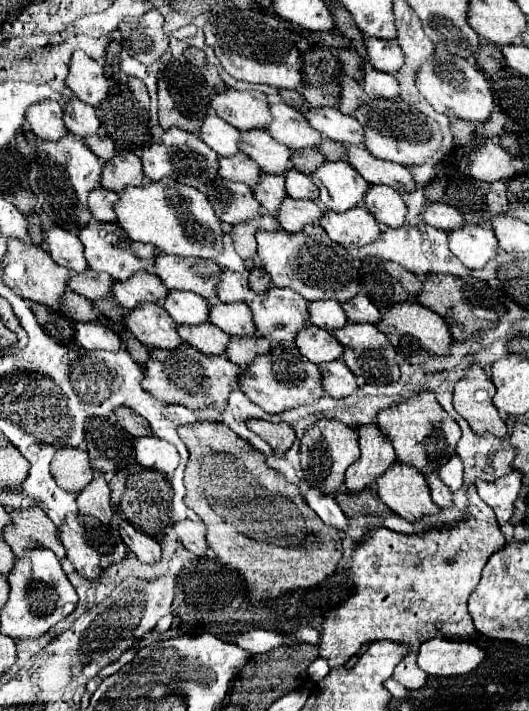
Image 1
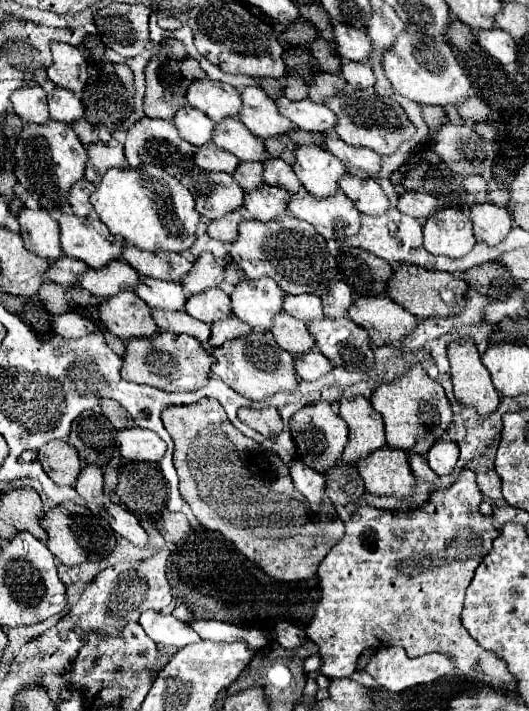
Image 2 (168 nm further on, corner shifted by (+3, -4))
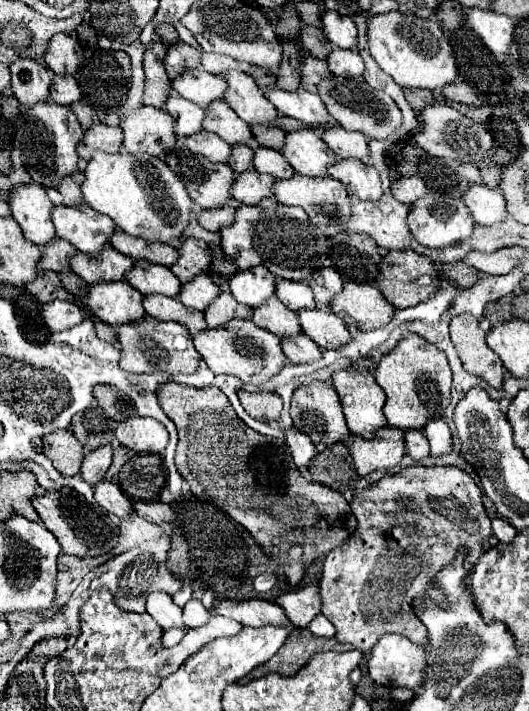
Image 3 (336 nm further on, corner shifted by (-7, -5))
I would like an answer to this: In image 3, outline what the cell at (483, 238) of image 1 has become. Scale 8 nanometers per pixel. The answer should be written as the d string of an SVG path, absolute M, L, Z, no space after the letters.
M430 191L426 195L426 199L418 199L418 203L414 203L414 207L410 207L410 209L412 211L408 213L408 227L420 245L440 249L458 239L470 237L470 233L472 233L472 215L470 215L468 207L464 205L462 197Z

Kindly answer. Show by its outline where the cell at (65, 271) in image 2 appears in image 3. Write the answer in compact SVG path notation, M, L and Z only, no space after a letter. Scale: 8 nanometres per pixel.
M56 237L54 243L46 243L46 247L42 247L42 259L38 259L38 267L62 273L70 267L68 255L72 251L74 251L74 247L70 243Z

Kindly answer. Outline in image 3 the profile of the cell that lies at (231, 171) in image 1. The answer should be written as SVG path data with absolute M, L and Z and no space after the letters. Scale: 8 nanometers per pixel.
M198 131L198 135L184 137L184 145L198 155L204 155L212 163L226 163L230 159L230 145L214 133Z

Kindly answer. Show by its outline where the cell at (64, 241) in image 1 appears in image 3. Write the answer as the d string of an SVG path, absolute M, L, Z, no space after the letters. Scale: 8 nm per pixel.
M22 183L8 191L8 205L12 217L20 225L24 237L38 247L46 245L56 237L52 223L52 201L48 199L44 187L36 183Z

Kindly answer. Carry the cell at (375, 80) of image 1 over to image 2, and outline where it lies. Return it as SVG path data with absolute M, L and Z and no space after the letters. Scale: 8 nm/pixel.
M346 60L342 64L342 78L358 90L374 88L374 84L376 84L376 76L374 76L372 68L368 64L360 64L360 62L348 62Z

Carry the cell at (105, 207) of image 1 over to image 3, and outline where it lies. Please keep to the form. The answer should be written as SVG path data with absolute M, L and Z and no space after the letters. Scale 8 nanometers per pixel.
M76 171L74 175L66 175L62 179L62 183L58 185L58 191L64 197L64 205L78 205L82 203L82 191L80 191L80 183L82 183L82 171Z

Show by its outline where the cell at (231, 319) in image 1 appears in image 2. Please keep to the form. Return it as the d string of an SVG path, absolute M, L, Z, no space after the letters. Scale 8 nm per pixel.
M206 290L202 294L194 294L186 302L186 312L206 324L218 322L220 318L232 318L232 300L230 296L220 290Z

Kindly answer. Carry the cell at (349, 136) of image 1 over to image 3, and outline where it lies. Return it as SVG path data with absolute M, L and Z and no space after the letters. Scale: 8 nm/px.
M298 87L296 91L266 89L264 95L282 115L300 119L308 127L326 127L332 123L332 117L326 111L322 99L316 95L316 91L306 91L304 87Z

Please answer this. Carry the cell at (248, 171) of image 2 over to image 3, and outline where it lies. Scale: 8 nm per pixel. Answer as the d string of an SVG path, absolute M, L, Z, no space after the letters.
M236 143L236 145L232 145L232 155L230 155L230 159L228 159L228 165L232 167L232 171L234 173L242 173L242 171L248 171L248 169L252 169L254 165L252 165L252 149L248 147L248 145L240 145L240 143Z

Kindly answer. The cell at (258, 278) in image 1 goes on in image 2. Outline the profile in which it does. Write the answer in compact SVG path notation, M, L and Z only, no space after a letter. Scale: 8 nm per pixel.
M230 262L230 264L226 266L226 284L236 286L236 284L240 284L240 282L244 282L244 280L246 280L246 276L242 274L240 266L236 266L236 262Z

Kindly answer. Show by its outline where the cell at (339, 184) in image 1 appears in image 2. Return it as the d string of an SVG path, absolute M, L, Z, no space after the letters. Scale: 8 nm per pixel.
M300 146L296 150L296 164L292 166L304 188L314 196L314 198L328 198L328 194L338 194L340 192L340 178L348 172L344 164L340 164L328 150L320 146Z

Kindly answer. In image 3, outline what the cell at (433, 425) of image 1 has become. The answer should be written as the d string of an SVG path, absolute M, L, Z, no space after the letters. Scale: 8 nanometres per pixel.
M406 333L392 351L382 355L374 379L386 393L384 415L388 425L400 427L402 431L420 431L426 423L426 415L438 417L450 403L452 373L446 355L436 345L422 339L418 333Z

